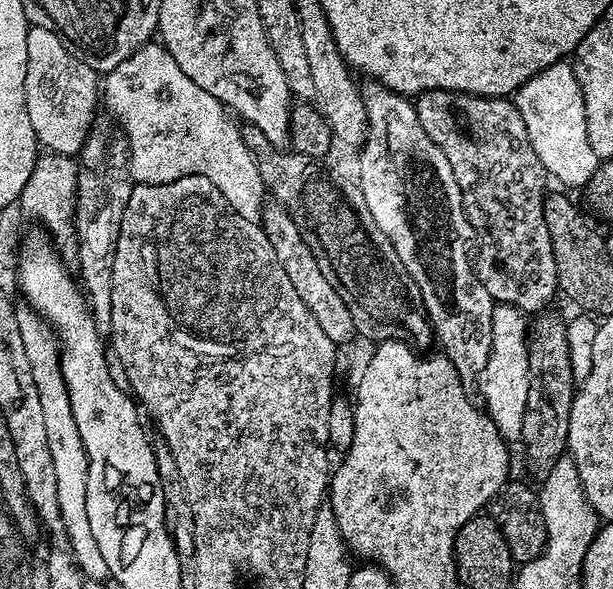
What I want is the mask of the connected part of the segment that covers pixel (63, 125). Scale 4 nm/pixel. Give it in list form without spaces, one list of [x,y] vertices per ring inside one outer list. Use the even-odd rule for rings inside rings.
[[[30,27],[27,34],[27,82],[25,83],[27,114],[31,114],[31,130],[35,130],[38,145],[50,153],[66,158],[76,157],[89,131],[93,129],[99,108],[99,76],[75,54],[71,54],[64,40],[57,33],[42,28]]]

